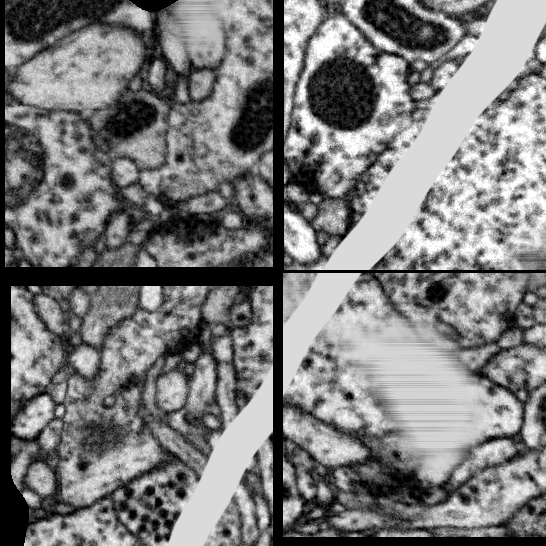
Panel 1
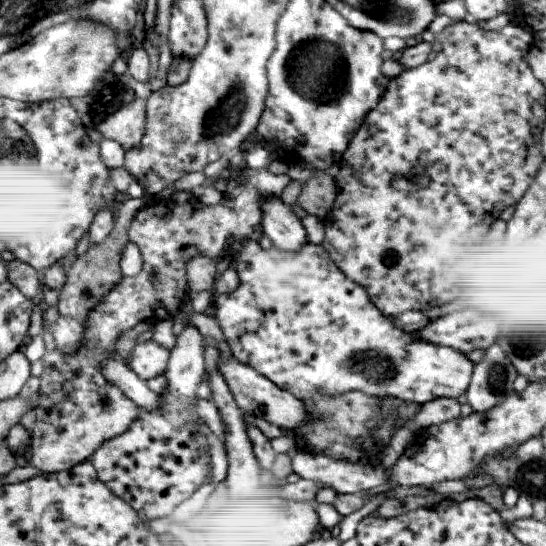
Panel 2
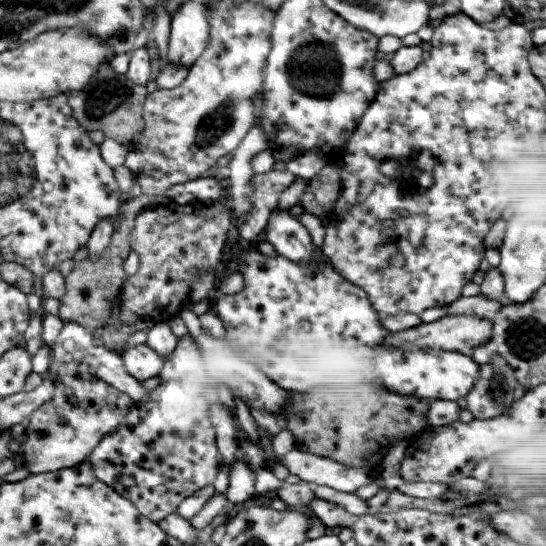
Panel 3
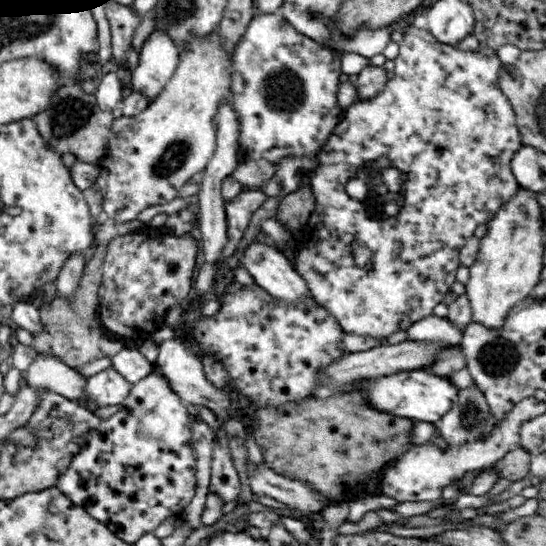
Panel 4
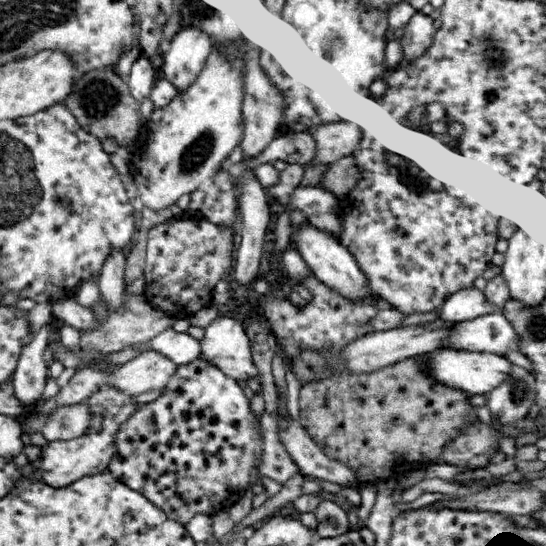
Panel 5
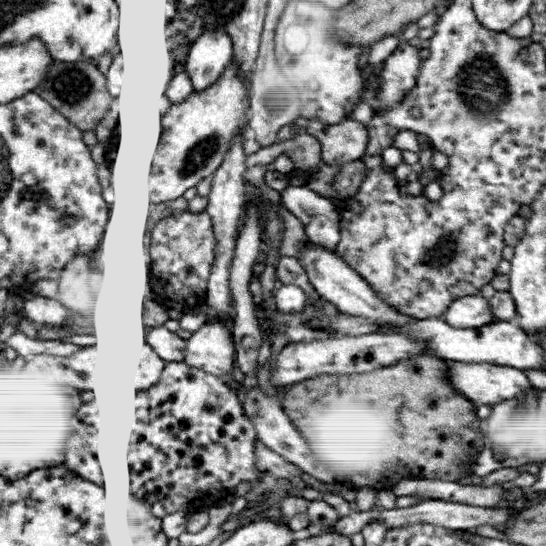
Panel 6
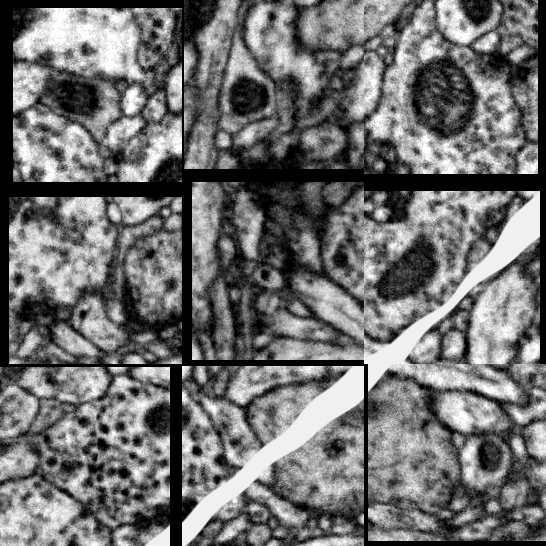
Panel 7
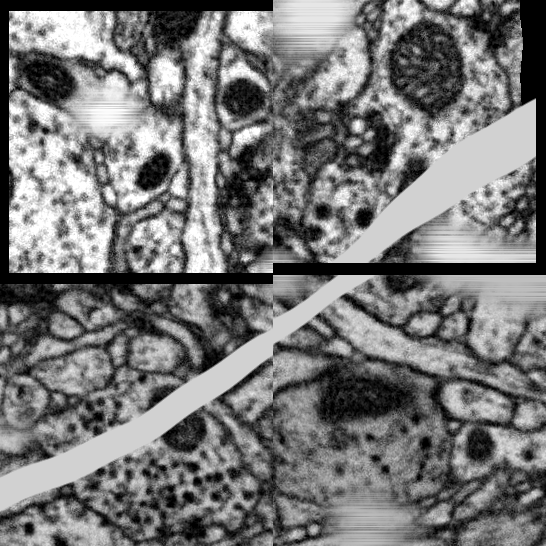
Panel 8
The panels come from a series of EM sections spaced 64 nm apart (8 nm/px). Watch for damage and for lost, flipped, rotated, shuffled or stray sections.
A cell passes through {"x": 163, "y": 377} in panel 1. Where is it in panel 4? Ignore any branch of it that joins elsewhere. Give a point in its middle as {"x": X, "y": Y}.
{"x": 108, "y": 388}

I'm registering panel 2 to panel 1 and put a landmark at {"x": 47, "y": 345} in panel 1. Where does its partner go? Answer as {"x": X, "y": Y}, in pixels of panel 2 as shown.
{"x": 20, "y": 309}

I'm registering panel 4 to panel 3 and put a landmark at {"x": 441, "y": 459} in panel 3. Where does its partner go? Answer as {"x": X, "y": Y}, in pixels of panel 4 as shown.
{"x": 415, "y": 479}

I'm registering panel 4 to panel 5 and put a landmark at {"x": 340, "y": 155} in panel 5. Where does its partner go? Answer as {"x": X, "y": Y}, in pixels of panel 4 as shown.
{"x": 299, "y": 182}

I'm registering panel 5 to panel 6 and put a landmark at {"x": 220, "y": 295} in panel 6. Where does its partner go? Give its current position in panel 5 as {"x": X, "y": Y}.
{"x": 227, "y": 296}

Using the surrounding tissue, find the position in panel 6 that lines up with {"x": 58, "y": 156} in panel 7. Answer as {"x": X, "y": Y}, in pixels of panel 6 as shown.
{"x": 47, "y": 144}

